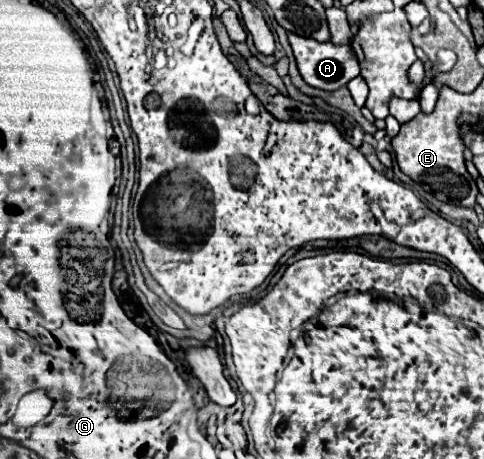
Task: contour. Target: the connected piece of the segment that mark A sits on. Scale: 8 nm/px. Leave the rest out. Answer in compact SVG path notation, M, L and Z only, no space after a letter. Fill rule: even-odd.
M288 33L288 41L294 49L294 57L300 69L300 75L304 77L304 81L316 89L324 89L324 91L336 91L340 87L344 87L350 79L358 77L360 69L358 69L358 59L352 51L350 45L334 45L330 41L320 43L316 39L310 37L300 37L296 33Z

